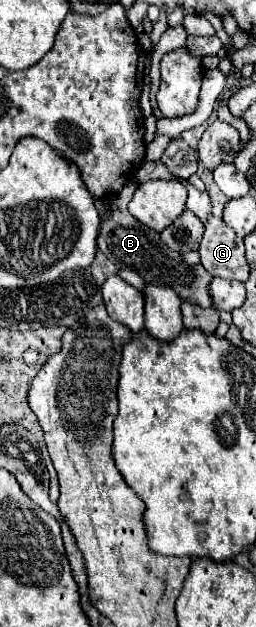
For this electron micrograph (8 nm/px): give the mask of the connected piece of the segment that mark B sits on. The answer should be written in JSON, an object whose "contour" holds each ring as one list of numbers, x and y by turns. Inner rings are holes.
{"contour":[[130,183,126,185,118,197,112,203,112,215,102,219,100,225,100,233,98,233,98,249,118,267,118,269,132,269,136,271,146,283,154,283,154,285,164,285,174,289,182,301,192,301,200,307,212,307,212,299,210,299,210,275,202,265,188,265,180,253,172,251,170,247,166,247,164,253,164,243,160,241,160,235,152,229,148,229,146,225,138,223,138,219,134,219,126,205,132,199,136,191,136,185]]}

